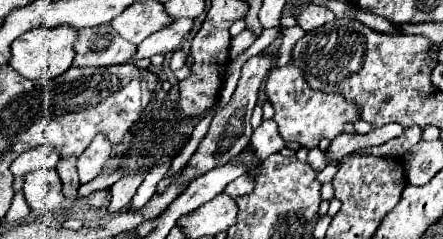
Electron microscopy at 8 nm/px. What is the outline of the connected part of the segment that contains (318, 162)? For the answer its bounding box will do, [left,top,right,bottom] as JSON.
[307,147,326,172]

